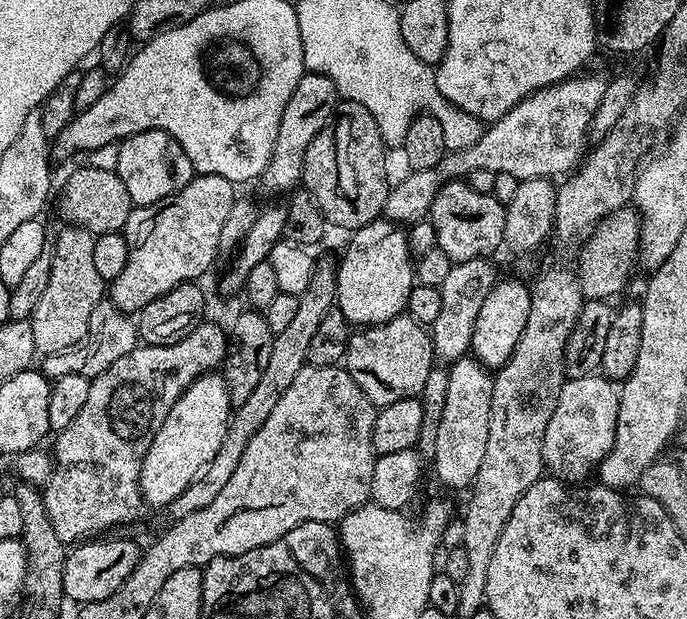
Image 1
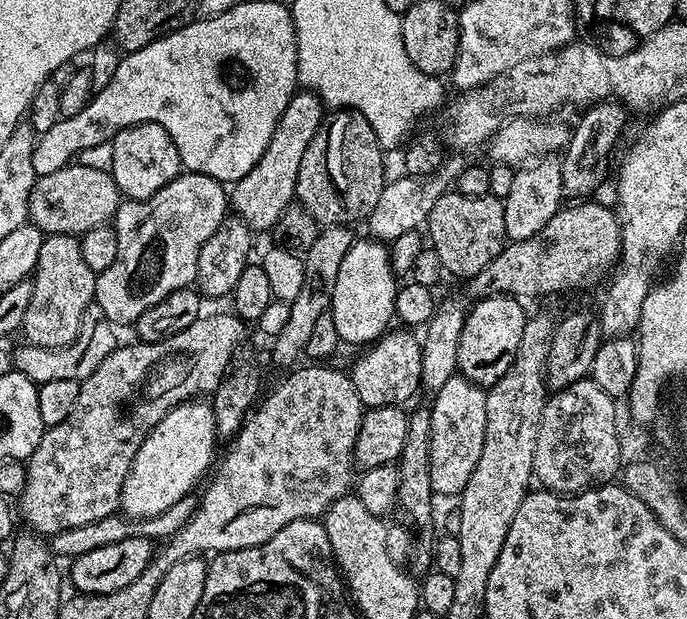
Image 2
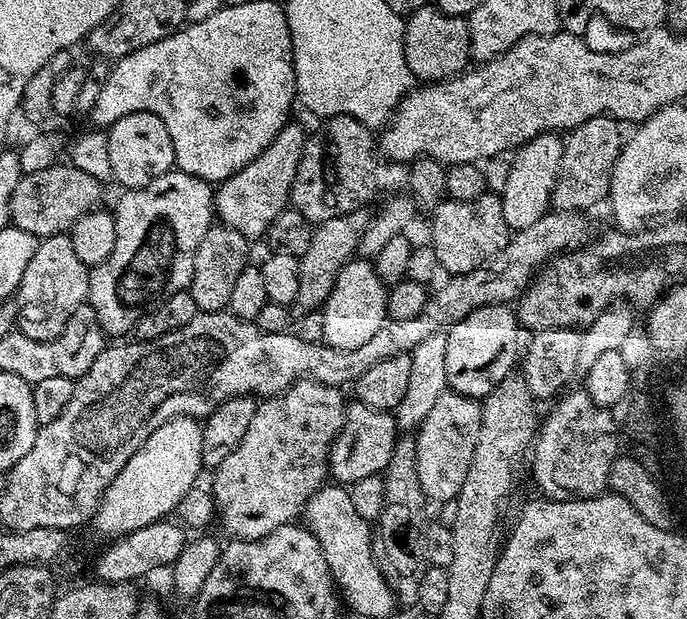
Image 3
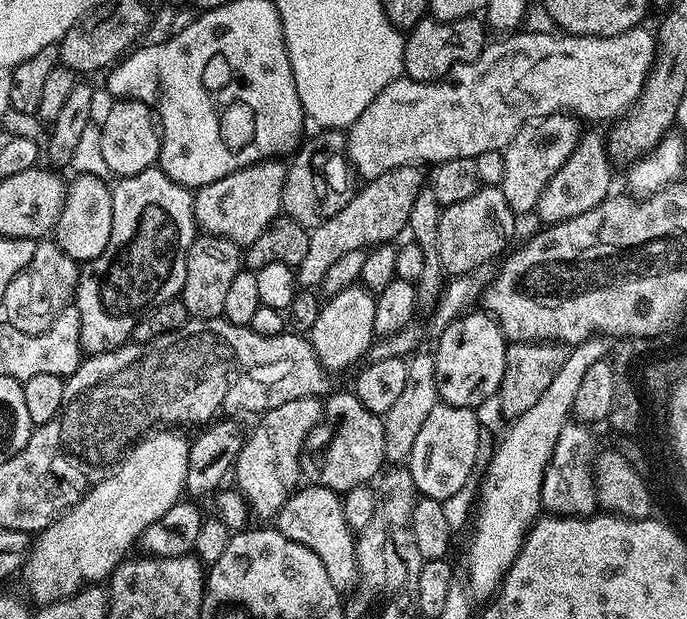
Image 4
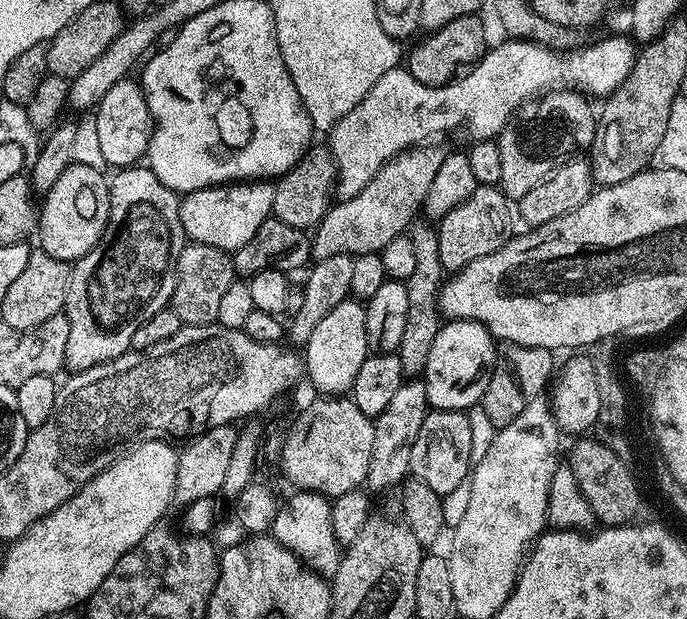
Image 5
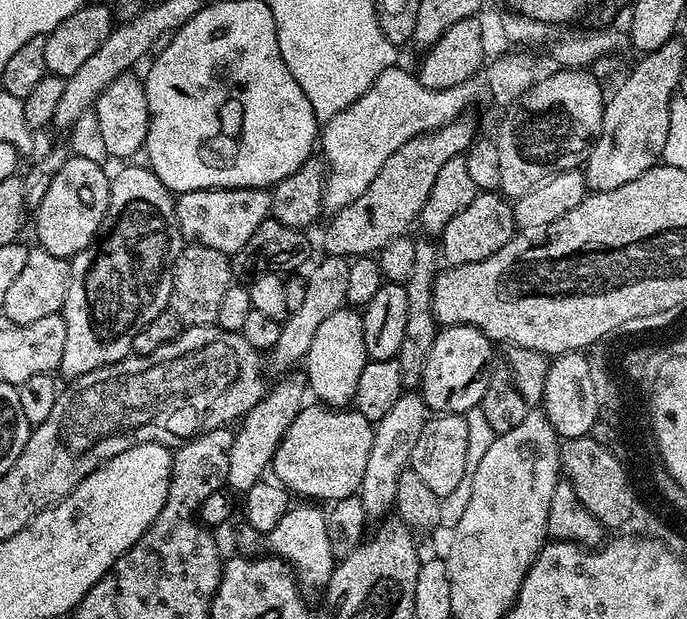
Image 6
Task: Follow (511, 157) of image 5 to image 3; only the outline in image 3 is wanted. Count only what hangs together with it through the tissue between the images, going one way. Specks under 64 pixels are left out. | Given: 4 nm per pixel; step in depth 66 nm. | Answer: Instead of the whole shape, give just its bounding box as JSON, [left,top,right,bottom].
[499,132,564,230]

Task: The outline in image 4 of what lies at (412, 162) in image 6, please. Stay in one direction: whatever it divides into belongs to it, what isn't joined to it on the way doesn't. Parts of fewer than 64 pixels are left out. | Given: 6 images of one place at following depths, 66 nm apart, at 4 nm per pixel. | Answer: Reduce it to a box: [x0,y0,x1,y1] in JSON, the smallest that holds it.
[295,164,426,290]

